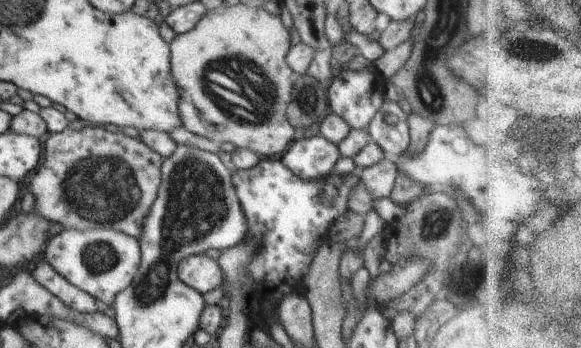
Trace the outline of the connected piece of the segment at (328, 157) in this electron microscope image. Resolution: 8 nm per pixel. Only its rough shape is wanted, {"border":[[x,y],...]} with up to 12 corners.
{"border":[[314,130],[280,160],[299,179],[331,174],[339,148]]}

